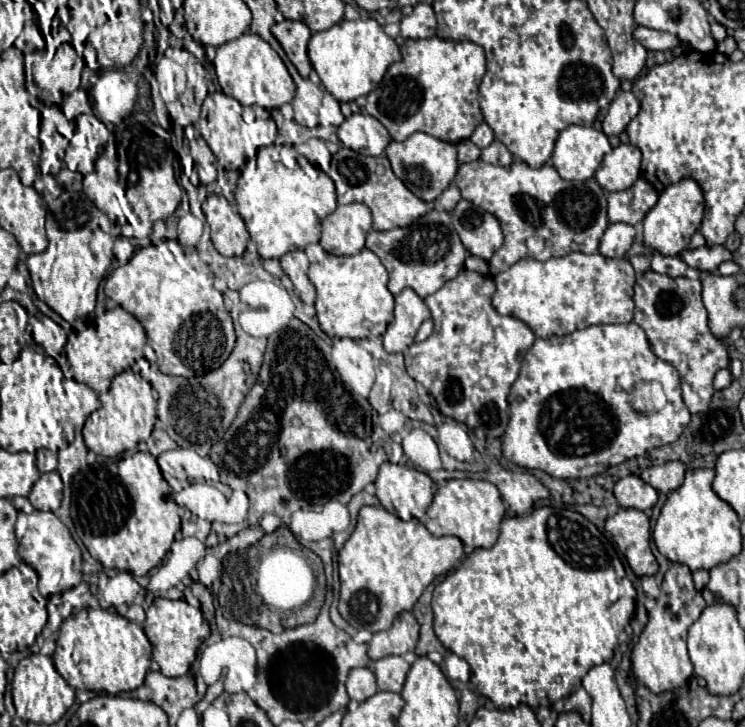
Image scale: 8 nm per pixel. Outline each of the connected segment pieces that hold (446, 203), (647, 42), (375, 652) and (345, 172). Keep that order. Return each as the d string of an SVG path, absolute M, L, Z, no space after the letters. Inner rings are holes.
M448 186L448 188L442 192L442 196L438 198L438 206L444 208L446 212L452 212L460 198L462 198L462 196L460 196L460 190L454 188L454 186Z
M636 28L636 38L648 48L648 50L658 50L658 52L668 52L676 46L680 46L678 36L670 34L670 32L658 32L658 30L650 30L650 28Z
M402 612L394 620L392 628L376 632L368 642L368 656L372 660L392 656L392 654L406 654L408 650L416 648L420 624L412 612Z
M340 148L332 156L332 168L328 172L332 182L336 184L336 196L338 204L352 204L362 202L372 210L374 216L374 230L392 230L396 226L410 226L414 220L424 216L434 208L432 202L420 200L416 194L412 194L400 178L394 176L390 162L386 156L372 158L358 154L350 148Z

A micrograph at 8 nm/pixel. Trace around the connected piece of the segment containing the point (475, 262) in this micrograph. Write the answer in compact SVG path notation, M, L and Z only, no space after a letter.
M468 256L466 258L466 270L474 270L474 272L480 272L480 274L488 274L488 262L478 258L478 256Z

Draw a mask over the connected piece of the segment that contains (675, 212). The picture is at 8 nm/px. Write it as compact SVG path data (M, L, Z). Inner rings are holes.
M682 178L676 184L670 184L658 198L656 206L644 218L644 244L652 250L662 252L664 256L678 256L688 248L692 234L700 228L704 216L704 196L702 188L692 178Z

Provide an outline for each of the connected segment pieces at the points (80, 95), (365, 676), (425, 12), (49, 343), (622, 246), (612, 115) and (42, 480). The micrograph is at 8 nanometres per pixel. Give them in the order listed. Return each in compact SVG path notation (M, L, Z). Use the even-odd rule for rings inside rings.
M78 88L76 92L72 92L70 96L66 96L66 100L62 102L62 112L66 114L68 120L80 116L80 114L88 114L92 112L92 106L90 106L90 100L88 100L88 94Z
M370 668L350 670L350 674L346 678L346 692L356 702L364 702L366 698L374 696L378 692L374 672Z
M420 2L414 6L410 16L404 16L400 22L402 38L430 38L436 34L436 16L430 4Z
M34 316L30 318L30 326L32 326L33 341L44 348L44 352L48 356L52 356L62 372L66 374L66 378L72 378L72 374L68 372L68 362L66 362L66 356L64 356L64 344L66 344L66 332L60 328L60 326L50 320L48 316Z
M608 224L602 240L600 240L600 254L606 258L624 258L634 242L636 230L630 224Z
M622 90L608 106L608 112L602 120L602 130L606 136L612 134L620 134L622 130L626 130L628 122L638 114L640 110L640 102L638 98L630 92L630 90Z
M46 472L38 478L38 482L32 486L28 500L36 510L48 510L56 512L62 502L62 480L58 472Z

